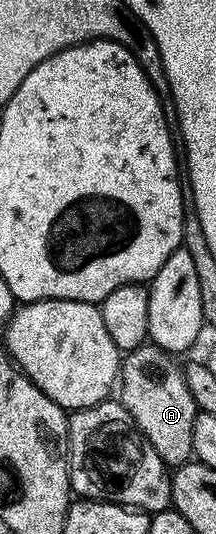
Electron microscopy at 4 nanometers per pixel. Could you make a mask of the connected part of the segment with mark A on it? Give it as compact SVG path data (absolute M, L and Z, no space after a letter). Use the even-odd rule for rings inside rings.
M151 343L127 350L120 366L118 400L143 437L158 451L169 467L193 460L194 419L198 412L196 400L188 386L183 368L176 366L177 358Z

